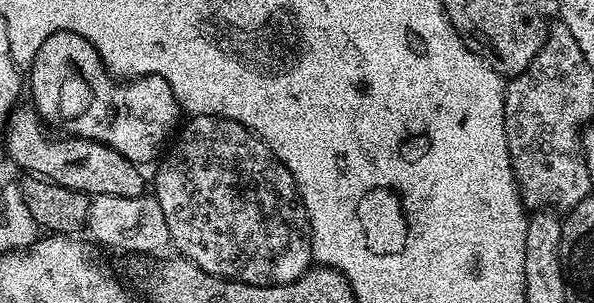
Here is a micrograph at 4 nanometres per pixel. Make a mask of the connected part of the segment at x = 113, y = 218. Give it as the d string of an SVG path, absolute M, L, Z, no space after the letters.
M149 193L139 197L92 196L85 226L87 235L95 242L102 243L105 247L114 247L117 251L135 251L139 255L149 255L152 251L161 251L170 246L163 209L159 209L159 201Z

